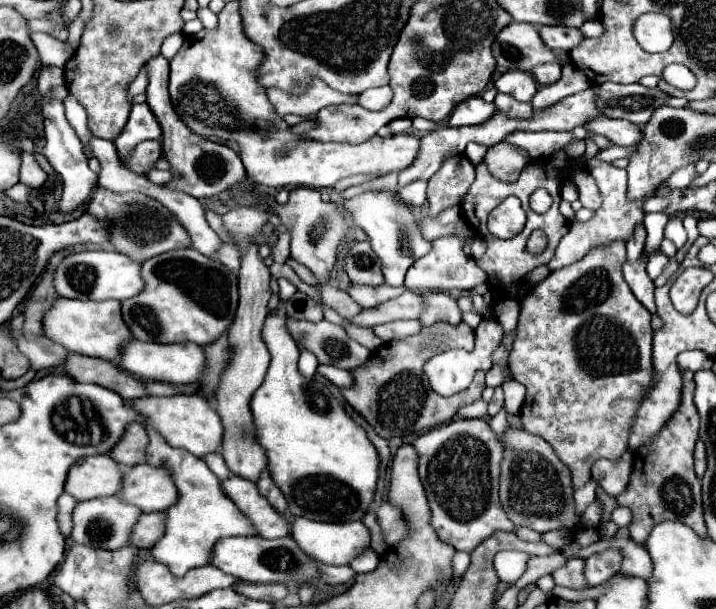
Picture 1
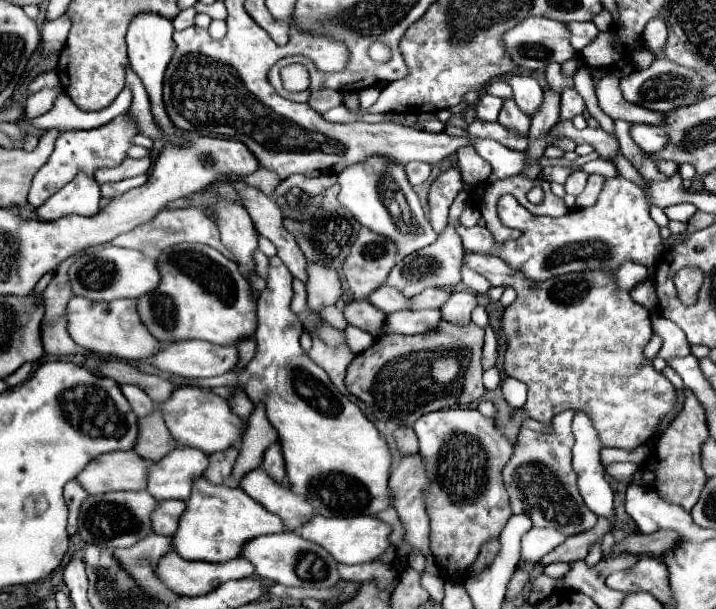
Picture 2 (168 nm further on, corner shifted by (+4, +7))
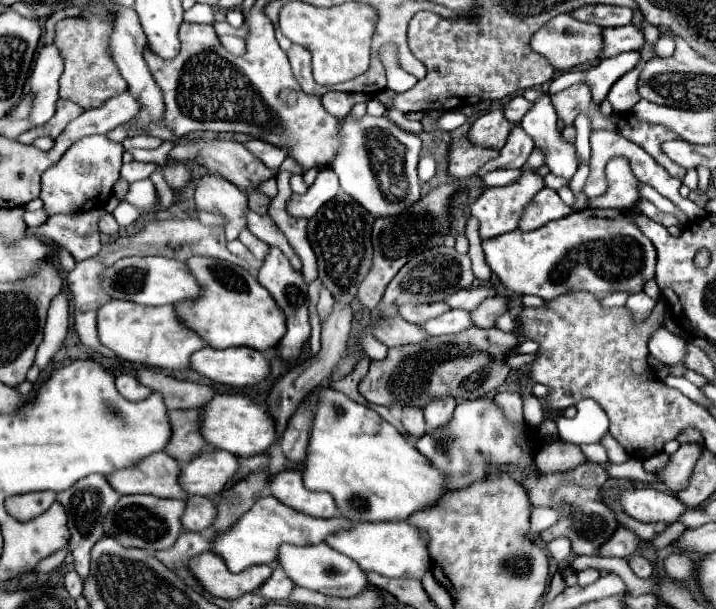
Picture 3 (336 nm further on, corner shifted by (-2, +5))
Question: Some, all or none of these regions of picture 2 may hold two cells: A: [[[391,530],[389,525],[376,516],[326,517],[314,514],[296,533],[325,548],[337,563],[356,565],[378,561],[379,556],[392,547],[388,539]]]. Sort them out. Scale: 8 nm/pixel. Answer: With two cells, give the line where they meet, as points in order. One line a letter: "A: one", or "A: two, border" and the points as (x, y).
A: one

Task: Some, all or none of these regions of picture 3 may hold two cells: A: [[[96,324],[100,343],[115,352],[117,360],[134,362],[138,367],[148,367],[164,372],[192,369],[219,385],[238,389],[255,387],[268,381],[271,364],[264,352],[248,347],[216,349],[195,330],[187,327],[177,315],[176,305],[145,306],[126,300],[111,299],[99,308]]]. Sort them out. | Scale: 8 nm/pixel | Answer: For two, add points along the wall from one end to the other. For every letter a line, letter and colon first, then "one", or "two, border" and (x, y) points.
A: two, border (208, 345), (198, 349), (190, 356), (189, 361), (192, 368)

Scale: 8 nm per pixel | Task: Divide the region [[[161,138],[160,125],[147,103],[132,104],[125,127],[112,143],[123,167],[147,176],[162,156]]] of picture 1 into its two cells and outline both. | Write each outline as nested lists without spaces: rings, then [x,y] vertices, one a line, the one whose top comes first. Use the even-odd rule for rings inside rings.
[[[147,103],[132,104],[125,127],[112,142],[117,148],[118,160],[129,167],[129,160],[136,146],[145,140],[161,140],[162,131]]]
[[[145,140],[140,142],[132,153],[129,160],[129,168],[132,172],[145,175],[154,168],[162,156],[162,145],[160,140]]]

